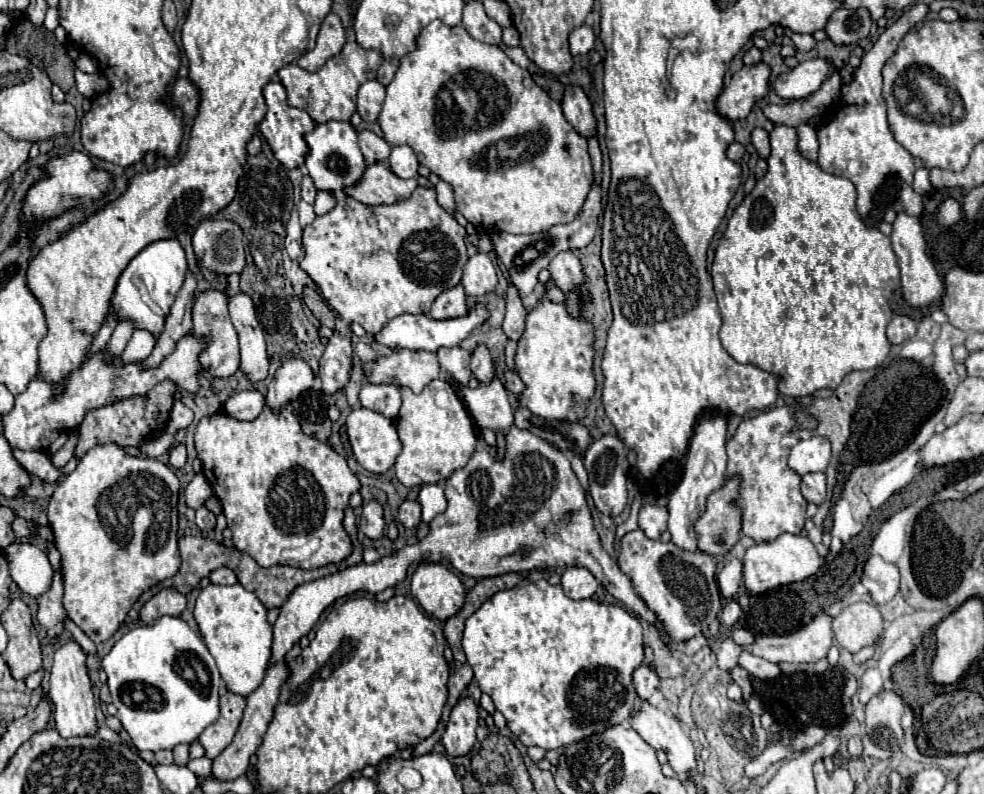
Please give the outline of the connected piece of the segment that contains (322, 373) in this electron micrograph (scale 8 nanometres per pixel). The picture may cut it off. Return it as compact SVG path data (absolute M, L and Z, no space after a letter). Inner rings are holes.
M334 333L320 359L318 377L322 381L322 391L326 395L334 395L336 391L344 389L344 385L348 383L350 367L352 367L350 337L338 337L338 333Z

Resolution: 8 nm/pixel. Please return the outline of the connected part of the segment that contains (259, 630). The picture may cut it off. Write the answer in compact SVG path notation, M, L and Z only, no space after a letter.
M210 583L208 587L204 587L200 591L200 595L196 599L194 619L200 627L200 633L202 633L202 639L208 647L208 651L216 659L216 665L220 669L220 675L222 675L226 687L232 693L248 697L262 683L266 669L268 669L268 659L270 659L270 649L272 649L272 627L266 621L266 607L258 601L258 597L254 593L246 591L240 583L230 585L230 587Z

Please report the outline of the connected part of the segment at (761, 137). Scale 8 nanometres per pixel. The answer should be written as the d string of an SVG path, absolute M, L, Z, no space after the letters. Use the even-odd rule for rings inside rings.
M756 127L754 131L752 131L752 145L754 145L754 149L758 151L758 155L760 157L768 157L768 153L770 153L770 143L768 143L768 133L762 129L762 127Z

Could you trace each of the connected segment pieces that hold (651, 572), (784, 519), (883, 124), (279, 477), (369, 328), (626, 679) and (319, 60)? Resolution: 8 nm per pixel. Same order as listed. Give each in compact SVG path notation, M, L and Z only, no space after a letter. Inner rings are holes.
M636 529L622 537L618 565L630 577L644 603L658 615L668 639L676 645L708 629L710 621L718 617L722 603L716 585L716 563L710 555L680 551L676 545L652 541Z
M786 403L764 411L752 419L744 419L736 433L728 439L728 469L726 479L740 477L738 499L734 501L742 513L742 535L752 537L756 543L766 543L780 533L798 535L806 519L806 499L800 493L800 475L788 467L790 449L780 445L784 435L794 429L816 429L818 419L800 403Z
M916 3L910 11L906 11L900 19L896 19L892 25L886 27L886 31L878 37L874 47L864 53L860 65L854 69L852 81L842 83L840 87L840 105L834 107L838 111L832 113L832 119L828 119L824 125L816 129L818 143L820 143L820 155L818 165L832 175L848 177L856 191L856 207L862 217L866 217L872 209L872 197L876 189L880 187L882 179L890 173L898 173L908 185L914 177L914 157L894 141L888 121L886 121L886 103L882 97L882 67L884 63L896 53L900 39L908 33L908 29L922 21L928 13L928 7L924 3ZM848 99L856 99L856 103L850 103Z
M264 407L254 421L238 421L226 411L206 415L196 427L194 443L202 461L202 473L210 481L232 525L234 547L252 555L260 567L290 565L316 569L340 563L352 553L352 541L342 525L342 517L348 497L360 489L360 481L348 469L346 459L330 445L302 433L298 419L288 407L282 407L280 413Z
M416 187L408 199L394 205L370 207L352 197L342 197L332 211L304 227L306 255L300 267L314 279L328 305L334 307L342 319L360 323L368 335L376 335L388 321L402 313L428 313L444 289L460 283L462 267L468 261L464 239L464 227L438 205L436 193L430 187Z
M546 579L534 581L534 583L524 583L518 585L514 589L508 591L500 591L494 597L490 597L472 617L466 619L466 627L464 627L464 639L462 639L462 647L464 653L468 657L468 663L474 669L474 679L478 681L480 689L484 693L488 693L496 705L496 709L506 717L510 731L528 747L528 745L538 745L542 749L558 749L564 747L568 743L580 741L584 737L590 737L592 733L604 731L610 725L618 725L622 721L626 721L634 709L634 701L638 699L634 685L632 685L632 671L642 663L644 651L642 651L642 625L640 619L636 615L632 615L628 609L620 607L620 605L604 605L592 599L582 599L582 601L574 601L570 597L564 595L562 585L550 585Z
M328 13L326 19L322 21L316 47L310 53L302 55L296 61L296 65L302 67L302 69L306 69L306 71L318 71L318 69L322 69L322 65L330 57L334 57L334 55L340 53L344 41L346 41L346 35L344 35L340 17L336 13Z

